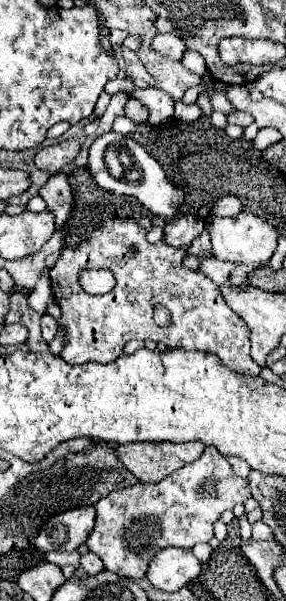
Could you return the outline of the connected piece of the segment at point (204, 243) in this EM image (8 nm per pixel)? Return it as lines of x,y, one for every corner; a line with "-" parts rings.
210,220
206,222
206,226
204,226
204,231
193,241
192,245
188,247
187,251
189,255
199,257
203,254
206,255
213,254
209,230

